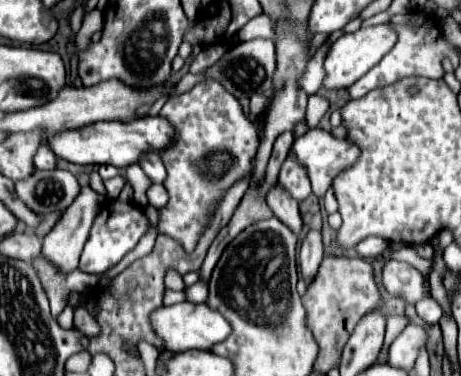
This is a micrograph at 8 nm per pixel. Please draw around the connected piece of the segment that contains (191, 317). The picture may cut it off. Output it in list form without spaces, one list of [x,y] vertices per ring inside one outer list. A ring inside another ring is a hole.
[[[176,303],[176,305],[162,305],[150,315],[150,325],[154,335],[162,341],[164,351],[188,351],[188,349],[210,349],[214,343],[220,343],[220,339],[226,339],[230,335],[228,321],[218,315],[218,311],[212,311],[208,305],[196,305],[196,303]]]

